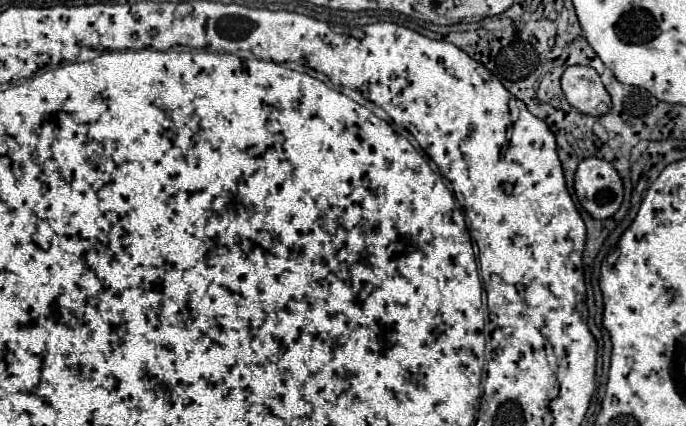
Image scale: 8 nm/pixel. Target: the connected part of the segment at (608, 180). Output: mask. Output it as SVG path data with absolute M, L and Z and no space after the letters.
M589 157L577 167L575 193L581 207L591 217L607 219L621 207L623 183L611 163Z

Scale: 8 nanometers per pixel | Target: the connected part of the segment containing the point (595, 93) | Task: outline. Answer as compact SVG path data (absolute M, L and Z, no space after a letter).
M567 67L561 77L561 87L565 99L585 115L601 117L611 109L609 93L605 91L597 71L591 67Z

